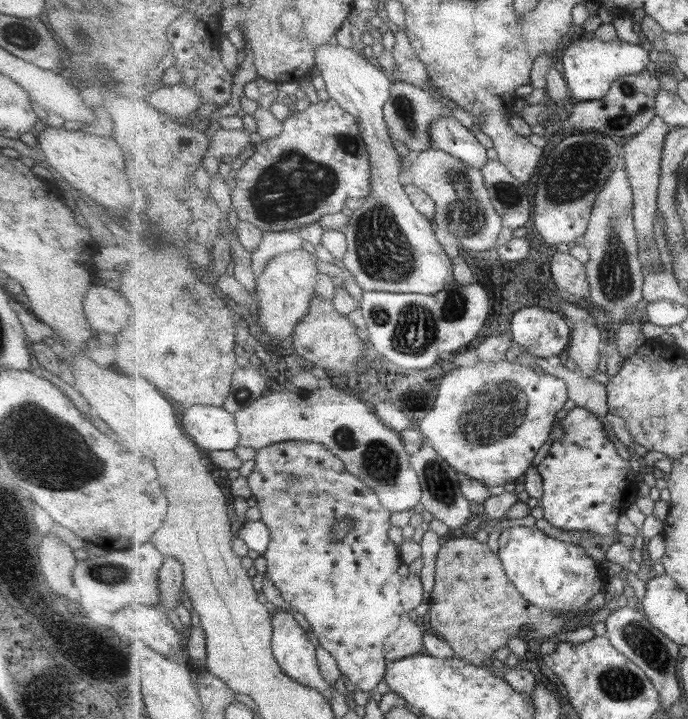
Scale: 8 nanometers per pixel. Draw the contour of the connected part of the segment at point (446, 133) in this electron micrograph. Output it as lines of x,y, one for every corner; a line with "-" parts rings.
452,115
435,120
430,131
433,148
449,152
464,164
479,170
490,162
487,148
479,142
474,130
465,128

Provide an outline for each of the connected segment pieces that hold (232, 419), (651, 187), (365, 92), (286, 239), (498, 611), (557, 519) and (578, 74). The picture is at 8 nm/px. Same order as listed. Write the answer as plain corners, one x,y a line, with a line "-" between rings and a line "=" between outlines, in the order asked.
197,404
187,409
180,408
181,424
184,431
199,444
201,448
207,450
235,450
240,444
241,433
238,432
236,416
223,407
205,406
=
656,115
649,128
634,135
623,147
625,151
625,165
629,172
629,180
633,186
635,210
634,223
637,236
645,237
647,241
655,241
655,214
658,214
658,192
662,177
662,156
666,139
672,128
659,115
=
323,44
315,48
317,54
317,68
326,84
329,97
336,100
347,112
350,112
359,122
361,137
367,144
371,164
371,195
363,198
363,204
357,210
352,211
349,226
345,230
347,234
347,256
342,262
346,269
352,274
356,284
364,291
371,292
405,292
434,295
447,288
454,279
453,259
449,258
435,238
433,224
413,206
411,197
405,191
405,185
401,184
403,166
401,156
397,154
397,143
390,135
384,116
385,103
391,98
391,87
393,80
390,75
382,70
375,61
369,61
363,56
358,48
345,48
337,44
=
267,231
263,242
251,254
252,272
255,280
265,272
270,260
279,254
303,249
304,240
297,231
=
464,536
447,541
441,548
437,558
436,583
428,613
430,626
434,629
435,634
446,640
456,652
457,657
475,665
483,665
483,662
487,658
491,658
495,651
507,650
507,642
511,636
520,637
526,643
529,640
537,640
537,638
558,639
587,610
589,610
588,605
583,606
581,610
573,610
571,614
567,614
561,610
547,610
535,606
531,600
527,600
519,592
515,583
511,582
498,553
493,553
487,543
=
575,407
568,410
565,417
559,421
563,430
560,440
553,442
548,455
538,464
539,472
544,480
544,496
540,504
543,507
543,518
551,525
561,530
591,530
603,536
613,536
617,531
617,520
625,514
628,508
635,504
639,483
635,472
630,467
629,460
619,456
615,444
609,440
597,416
589,410
=
597,36
589,40
579,37
577,41
568,43
561,55
563,76
570,85
572,96
579,101
605,98
618,78
642,73
651,64
649,51
640,44
625,42
621,39
605,42

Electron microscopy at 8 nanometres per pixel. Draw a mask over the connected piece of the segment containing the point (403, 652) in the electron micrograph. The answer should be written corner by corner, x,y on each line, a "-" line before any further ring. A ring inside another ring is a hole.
405,612
399,628
387,637
387,660
403,660
403,658
421,654
425,648
424,638
424,629
420,621
411,620
407,612

